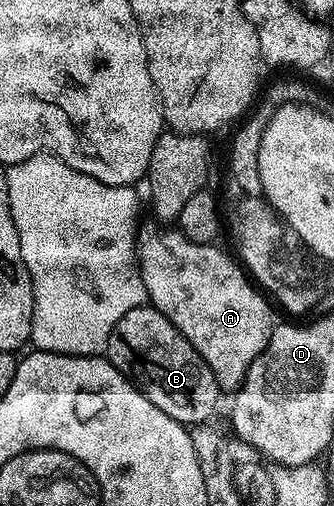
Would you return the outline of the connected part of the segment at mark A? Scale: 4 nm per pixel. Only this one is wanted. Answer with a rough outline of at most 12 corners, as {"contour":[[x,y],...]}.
{"contour":[[140,224],[146,300],[220,390],[267,349],[272,302],[218,244]]}

